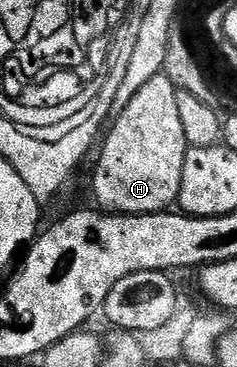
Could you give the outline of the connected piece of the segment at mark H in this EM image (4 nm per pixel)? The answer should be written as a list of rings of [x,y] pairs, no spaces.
[[[164,72],[155,76],[136,94],[131,104],[112,119],[103,141],[101,155],[93,170],[93,198],[98,207],[107,214],[160,214],[176,203],[179,188],[183,184],[183,160],[190,144],[183,136],[183,123],[179,117],[178,88]]]

